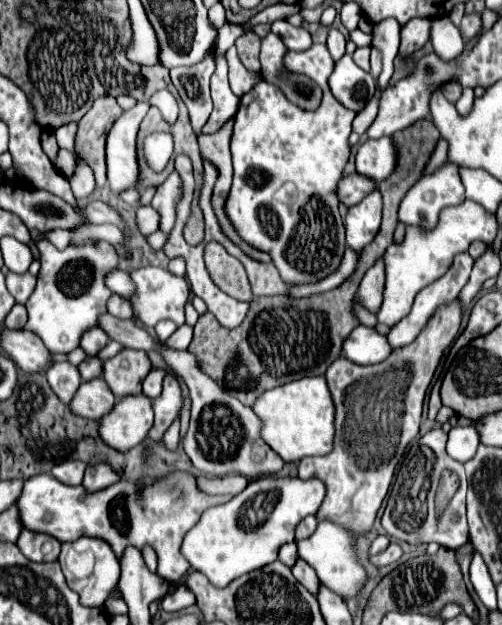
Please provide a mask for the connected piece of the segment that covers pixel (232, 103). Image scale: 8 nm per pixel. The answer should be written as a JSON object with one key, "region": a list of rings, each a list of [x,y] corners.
{"region":[[[212,53],[214,63],[216,63],[216,71],[212,75],[212,101],[214,101],[214,111],[208,117],[206,125],[202,127],[202,133],[216,133],[228,119],[232,119],[236,115],[238,109],[238,97],[230,91],[228,85],[228,63],[226,63],[226,55]]]}

